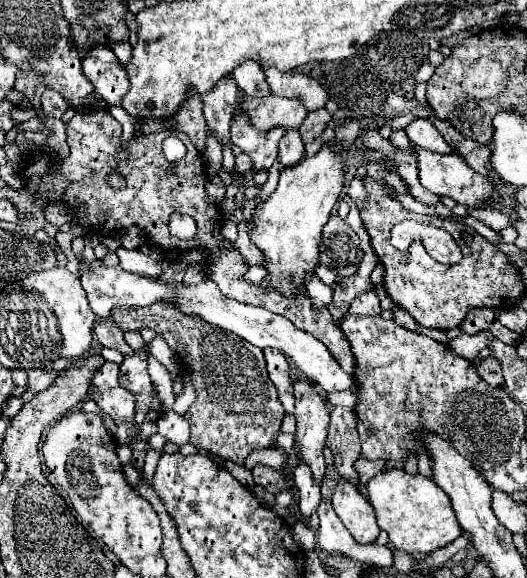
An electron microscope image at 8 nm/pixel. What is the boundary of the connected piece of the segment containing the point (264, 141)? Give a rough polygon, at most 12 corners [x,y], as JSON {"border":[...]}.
{"border":[[238,110],[232,144],[252,160],[252,172],[270,170],[286,132],[260,136]]}

